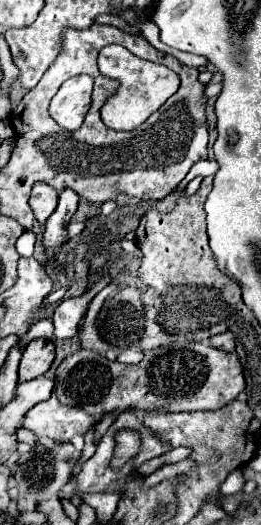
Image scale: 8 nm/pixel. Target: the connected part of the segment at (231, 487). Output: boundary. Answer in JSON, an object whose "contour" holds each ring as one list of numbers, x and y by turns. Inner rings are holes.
{"contour":[[241,469,231,471,229,477,227,477,227,481,221,483,221,493,223,495,233,495,233,493,237,493,237,491,243,489,243,483,245,483,245,479,241,475]]}

